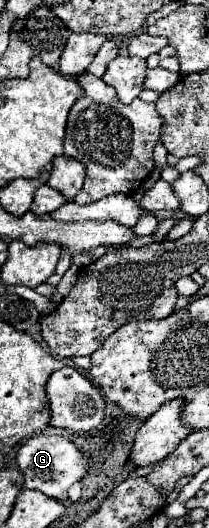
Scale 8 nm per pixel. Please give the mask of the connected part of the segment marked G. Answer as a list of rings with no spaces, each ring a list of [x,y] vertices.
[[[37,434],[21,444],[17,452],[17,466],[25,476],[25,488],[39,490],[55,500],[67,500],[69,486],[87,476],[89,458],[73,442],[69,442],[63,436]]]

